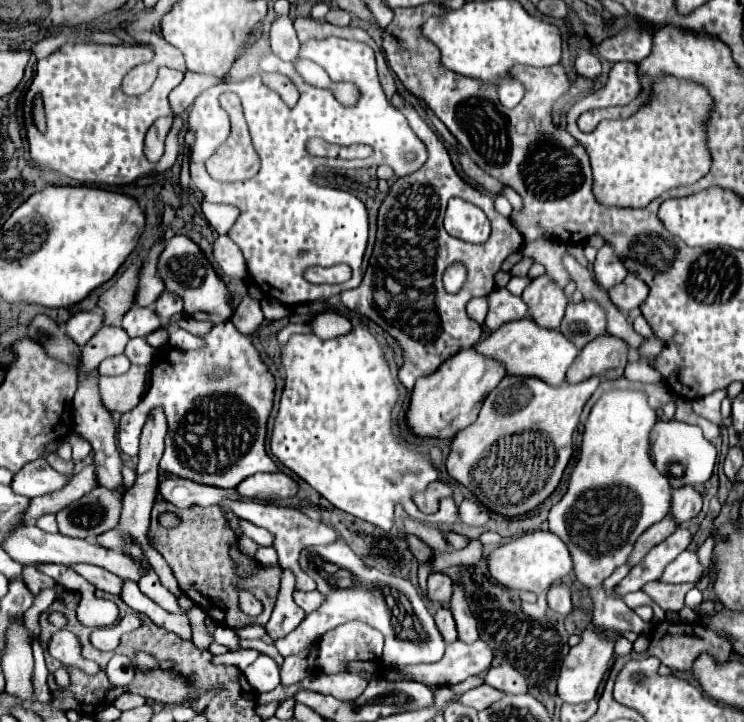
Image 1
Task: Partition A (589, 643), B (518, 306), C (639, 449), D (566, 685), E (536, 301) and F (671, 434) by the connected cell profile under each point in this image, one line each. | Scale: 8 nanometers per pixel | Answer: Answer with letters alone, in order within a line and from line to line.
A D
B
C
E
F

